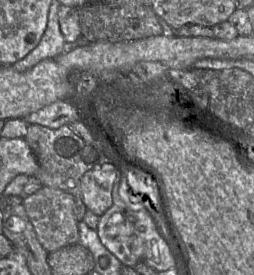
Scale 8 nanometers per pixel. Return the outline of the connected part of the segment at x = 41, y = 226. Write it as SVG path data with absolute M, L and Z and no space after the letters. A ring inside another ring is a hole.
M42 186L37 192L23 197L23 205L39 242L48 253L79 243L71 194Z

